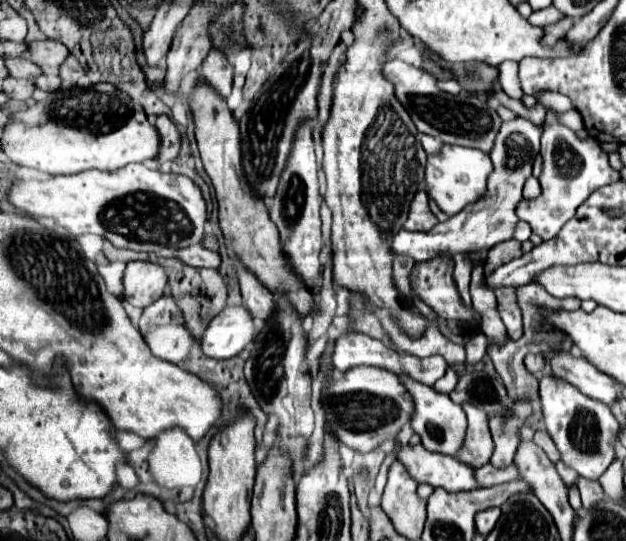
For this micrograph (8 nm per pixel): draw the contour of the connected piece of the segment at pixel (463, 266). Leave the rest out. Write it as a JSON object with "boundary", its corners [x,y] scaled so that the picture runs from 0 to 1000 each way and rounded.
{"boundary":[[[725,471],[725,519],[732,527],[735,549],[744,564],[751,564],[751,542],[748,542],[748,527],[751,527],[751,501],[754,501],[754,486],[751,479],[741,471]]]}

